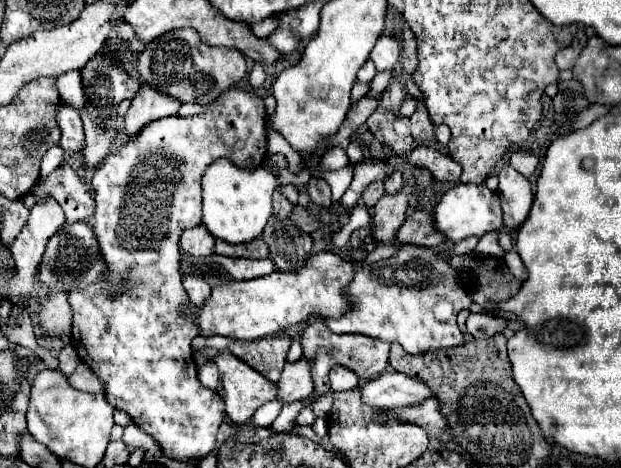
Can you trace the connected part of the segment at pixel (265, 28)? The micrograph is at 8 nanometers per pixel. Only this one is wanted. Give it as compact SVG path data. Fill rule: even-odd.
M273 16L273 18L267 18L265 22L253 24L251 28L253 28L255 36L259 36L259 38L267 38L267 36L271 36L271 34L275 32L275 26L277 26L277 18Z

